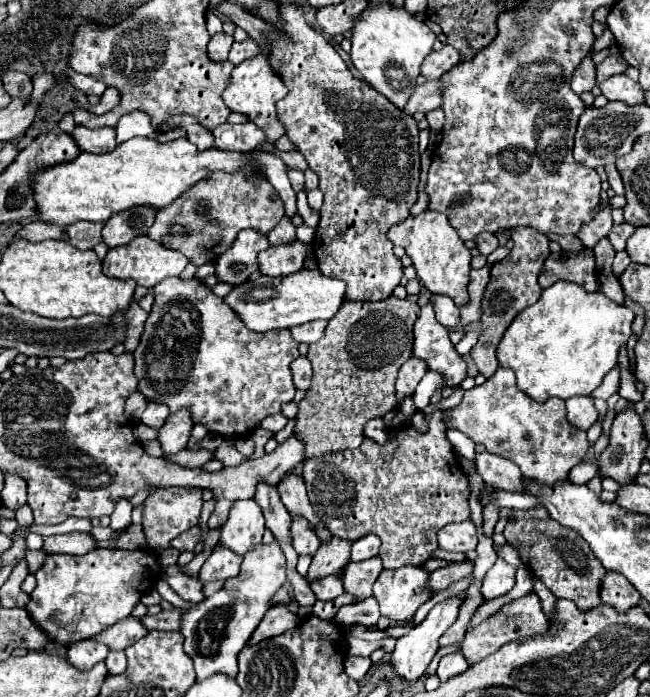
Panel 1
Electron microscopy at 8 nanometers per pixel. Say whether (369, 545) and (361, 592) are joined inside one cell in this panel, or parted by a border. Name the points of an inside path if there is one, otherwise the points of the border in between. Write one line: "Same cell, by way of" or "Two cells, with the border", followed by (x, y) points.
Two cells, with the border (350, 562), (359, 562), (365, 559), (372, 559), (373, 557), (378, 556)

